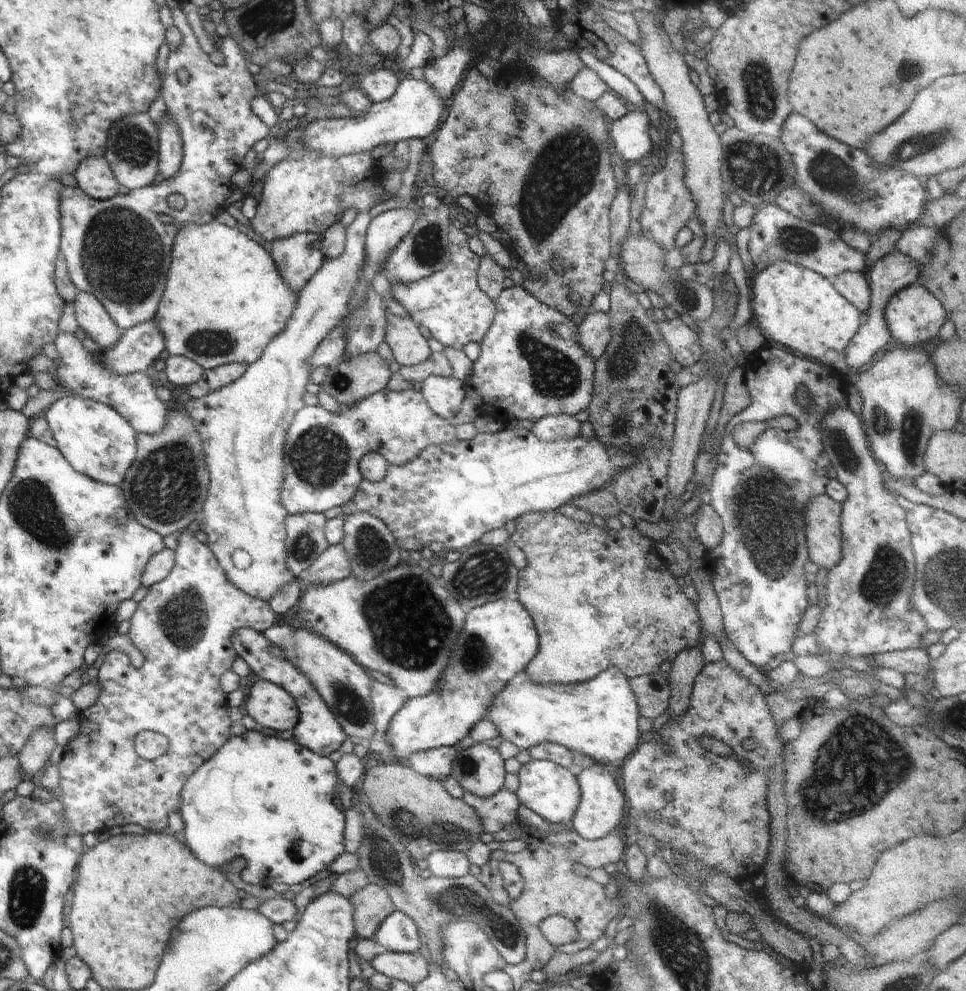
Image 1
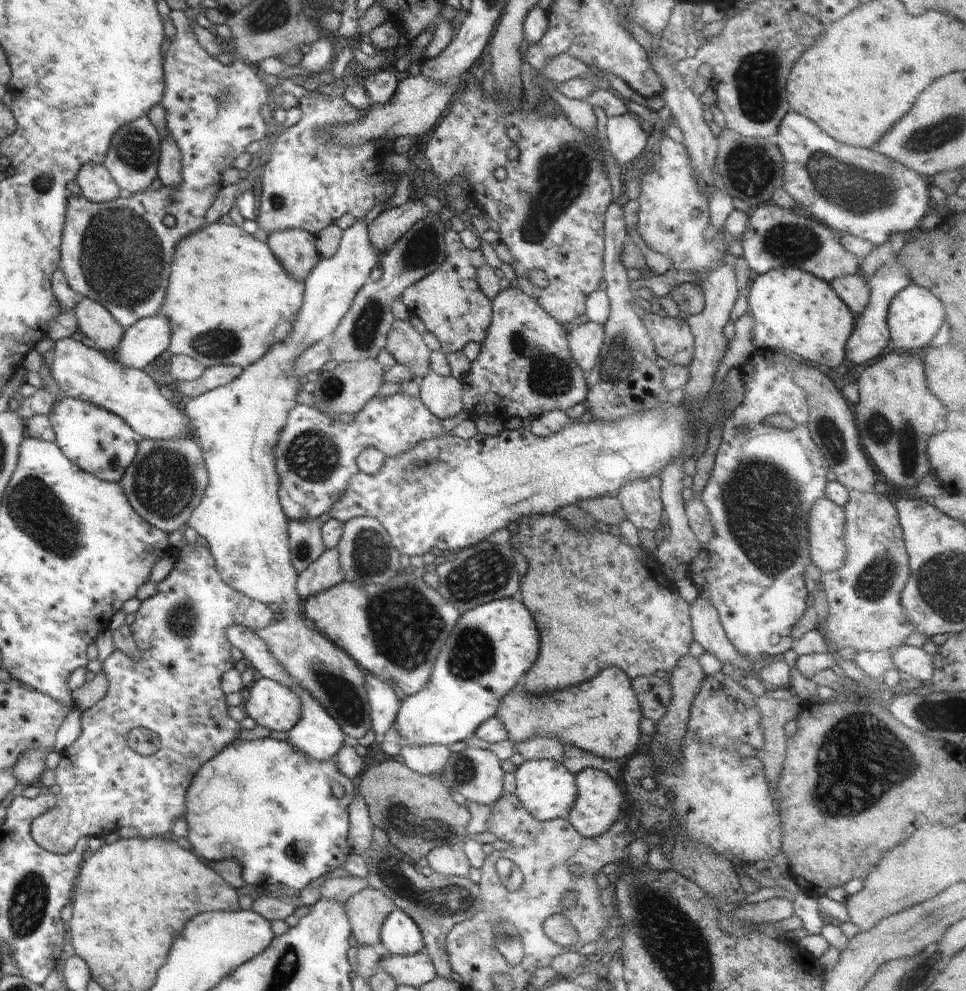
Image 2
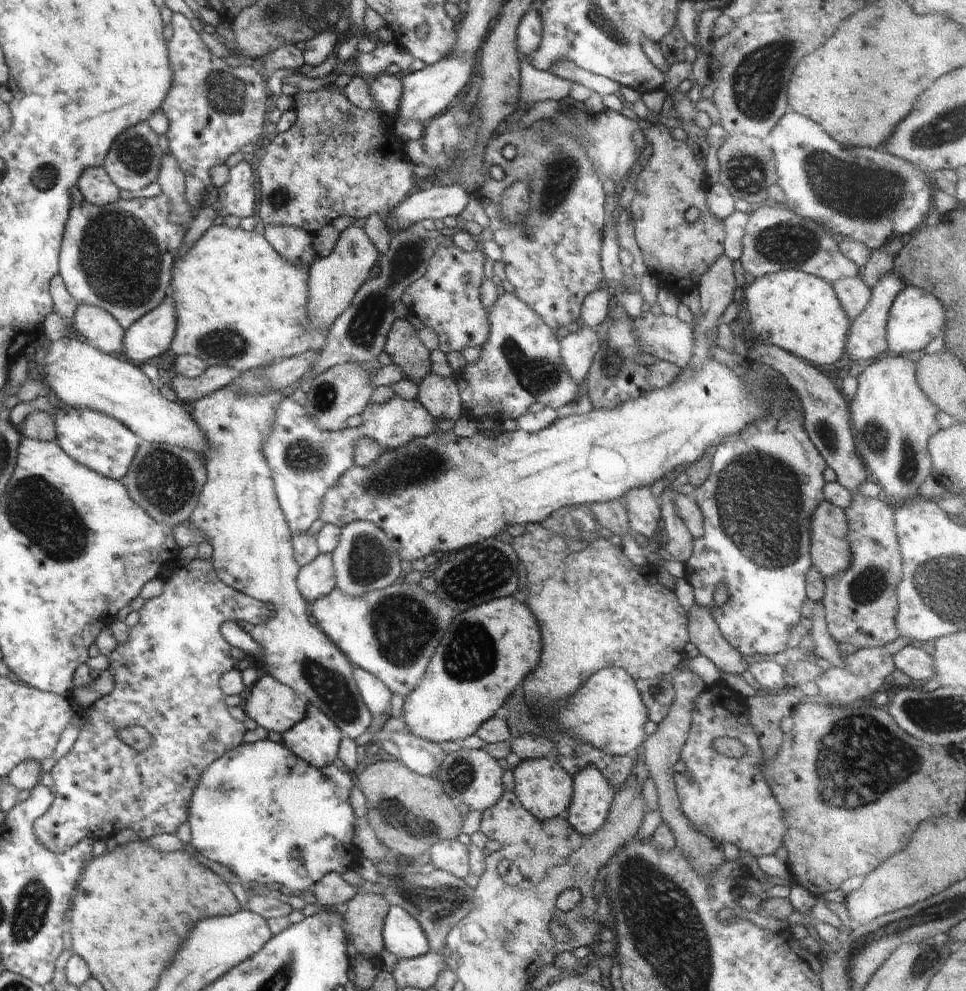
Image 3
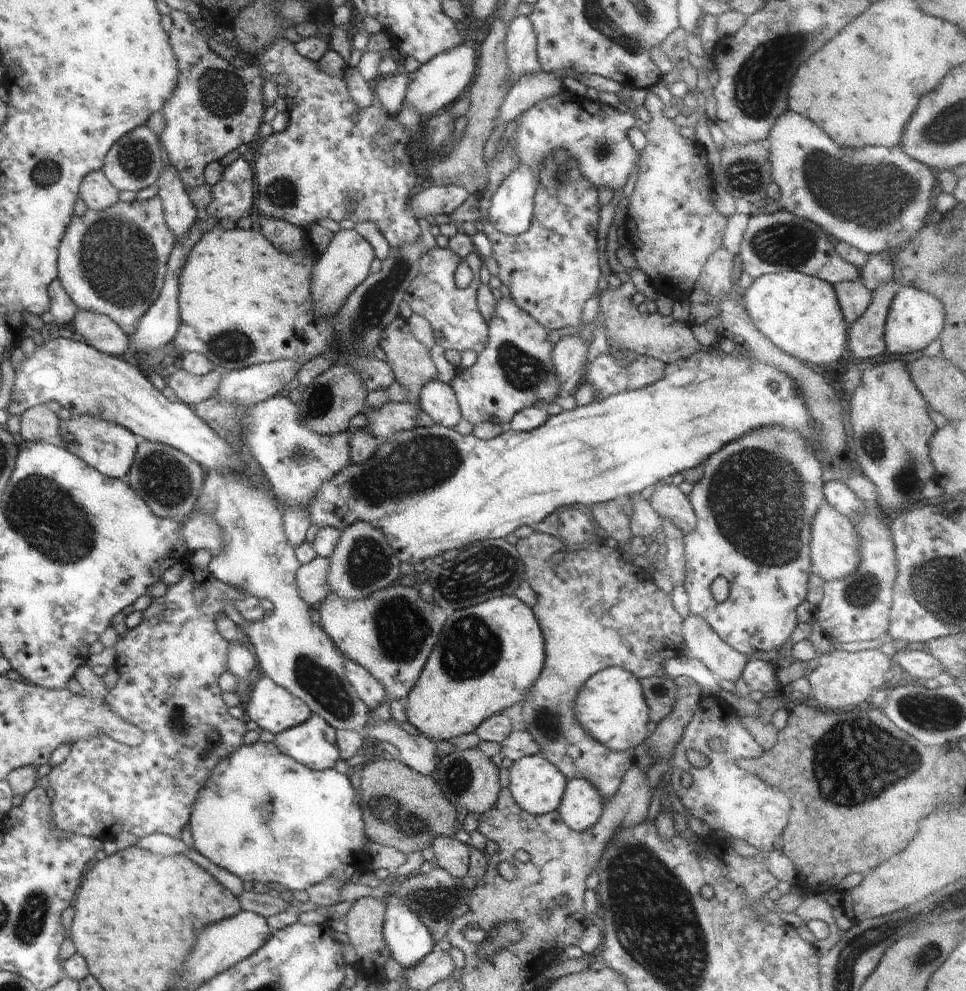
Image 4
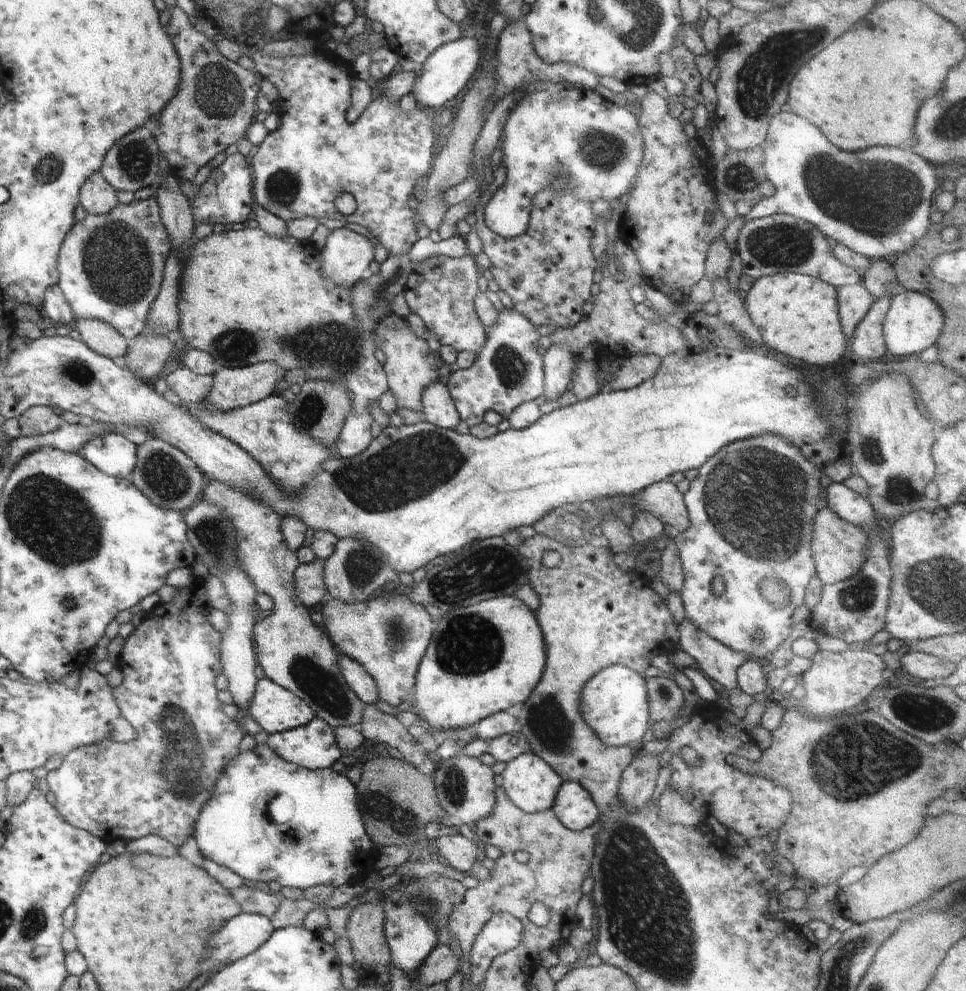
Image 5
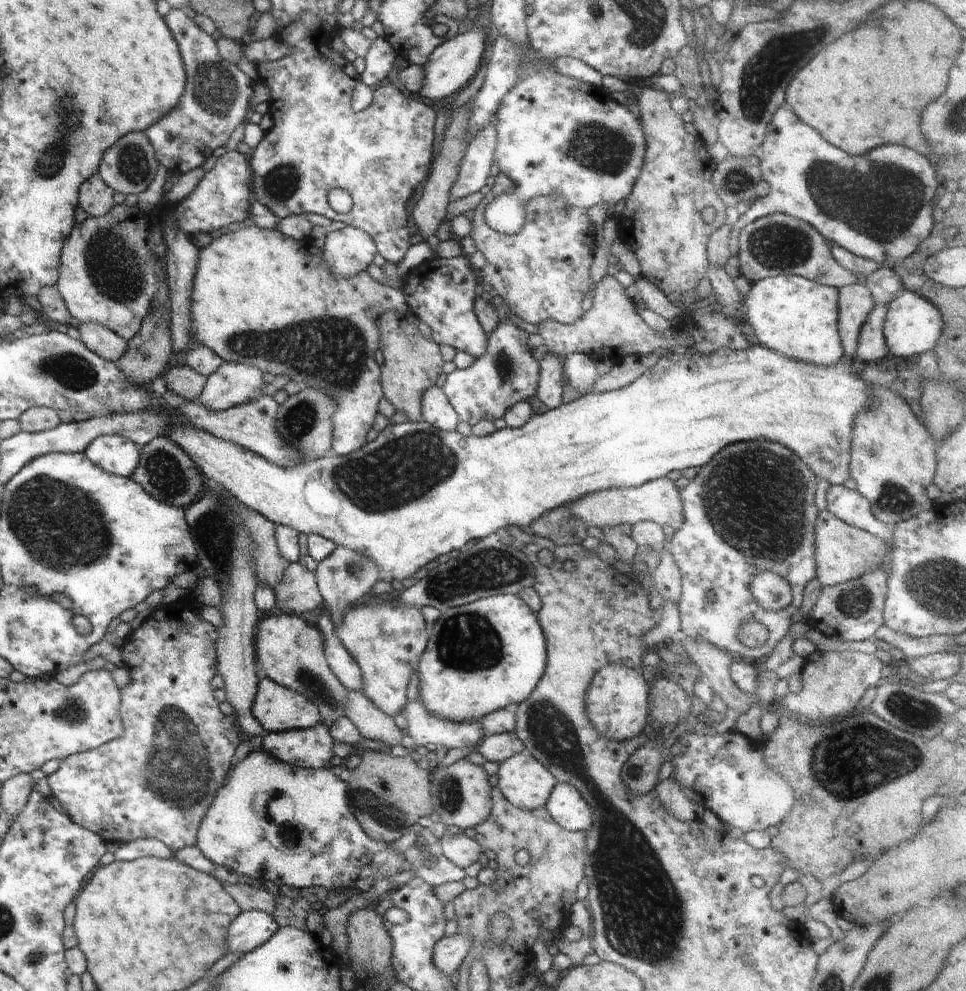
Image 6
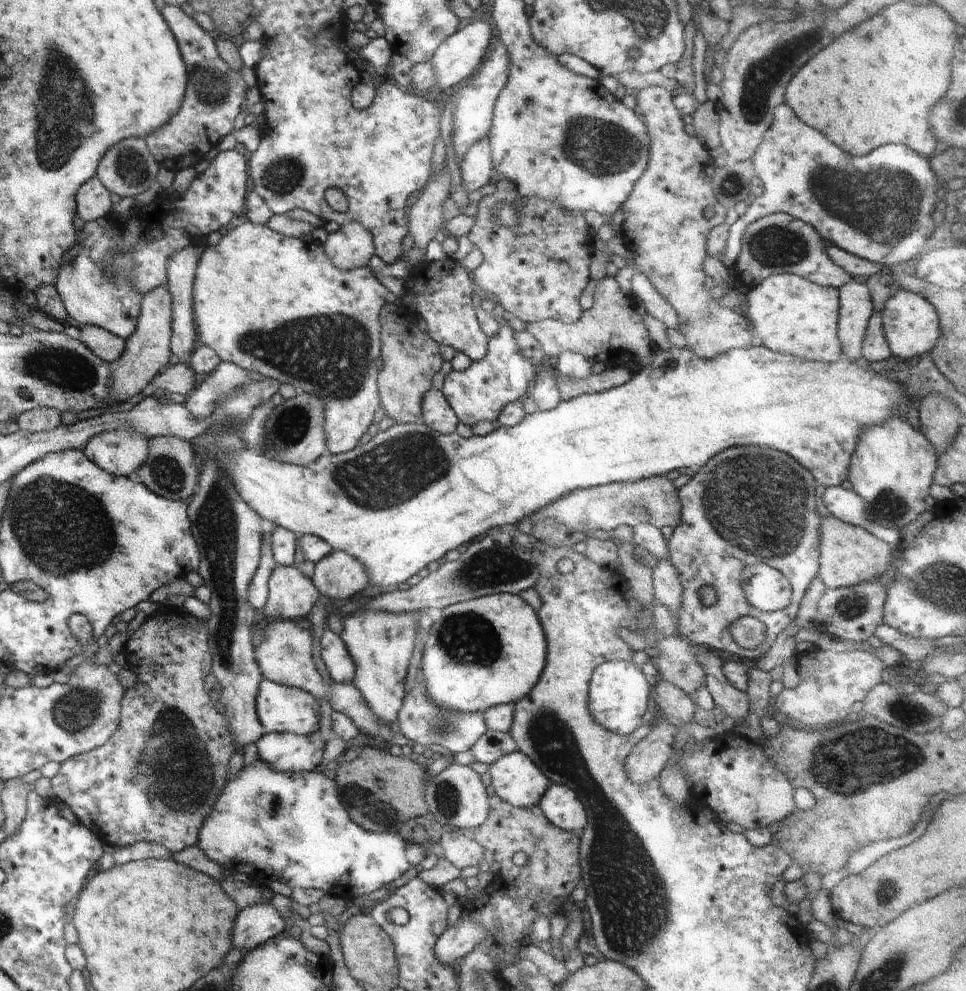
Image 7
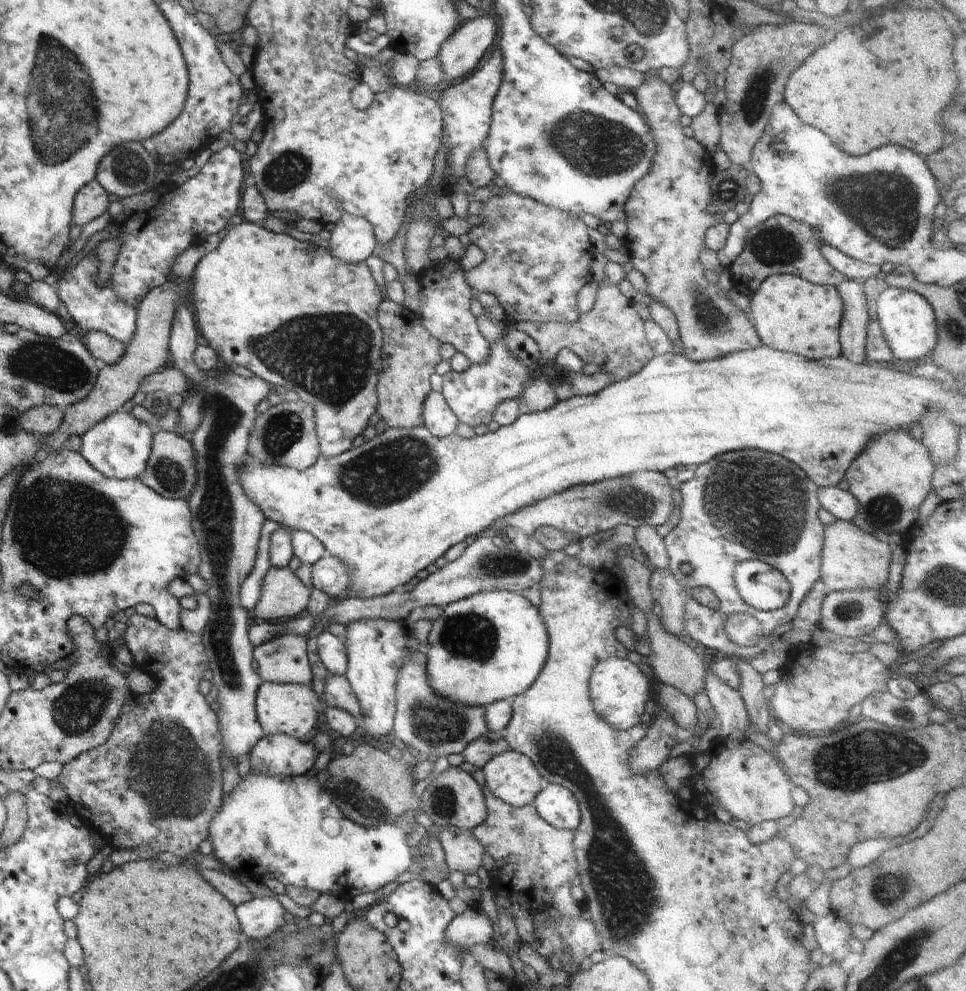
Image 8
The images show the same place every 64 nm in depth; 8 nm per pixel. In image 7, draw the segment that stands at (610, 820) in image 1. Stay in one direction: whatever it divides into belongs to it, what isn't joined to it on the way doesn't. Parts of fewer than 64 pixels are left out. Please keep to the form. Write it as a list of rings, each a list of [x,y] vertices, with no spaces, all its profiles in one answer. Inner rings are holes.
[[[552,783],[538,804],[543,816],[558,829],[576,836],[582,834],[587,824],[586,814],[576,794],[563,785]]]

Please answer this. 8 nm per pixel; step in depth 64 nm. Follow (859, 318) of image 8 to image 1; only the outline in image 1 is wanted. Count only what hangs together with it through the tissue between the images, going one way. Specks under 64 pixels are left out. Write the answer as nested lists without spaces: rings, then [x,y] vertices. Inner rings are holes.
[[[844,271],[837,274],[832,281],[838,294],[842,294],[860,312],[864,314],[867,312],[870,306],[871,290],[865,272]]]

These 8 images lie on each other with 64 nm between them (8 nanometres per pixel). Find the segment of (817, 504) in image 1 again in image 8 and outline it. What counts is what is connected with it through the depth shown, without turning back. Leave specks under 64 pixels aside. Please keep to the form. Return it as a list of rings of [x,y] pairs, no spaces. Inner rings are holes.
[[[837,519],[825,527],[820,580],[829,592],[855,589],[883,591],[889,576],[890,558],[892,558],[892,552],[886,540],[863,534],[850,521]]]

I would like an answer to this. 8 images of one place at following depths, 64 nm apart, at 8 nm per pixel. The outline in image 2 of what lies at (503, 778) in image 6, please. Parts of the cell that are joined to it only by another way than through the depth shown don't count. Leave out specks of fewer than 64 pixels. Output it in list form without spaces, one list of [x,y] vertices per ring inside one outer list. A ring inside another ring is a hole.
[[[556,760],[525,761],[516,767],[515,795],[521,800],[522,806],[539,821],[568,819],[570,810],[576,802],[578,790],[573,775],[563,764]]]

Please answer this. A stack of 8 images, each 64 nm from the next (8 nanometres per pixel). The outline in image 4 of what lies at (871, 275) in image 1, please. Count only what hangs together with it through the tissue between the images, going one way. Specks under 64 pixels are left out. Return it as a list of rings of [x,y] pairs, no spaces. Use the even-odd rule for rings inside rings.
[[[893,281],[886,282],[878,290],[874,290],[870,306],[849,326],[847,348],[854,352],[856,362],[872,362],[876,356],[882,356],[886,352],[886,319],[899,288],[900,286]]]

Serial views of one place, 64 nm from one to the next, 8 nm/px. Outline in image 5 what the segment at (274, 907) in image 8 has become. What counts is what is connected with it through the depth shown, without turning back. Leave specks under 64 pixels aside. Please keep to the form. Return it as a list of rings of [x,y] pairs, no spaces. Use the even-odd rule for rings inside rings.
[[[241,911],[234,918],[225,922],[222,932],[212,940],[212,956],[206,960],[204,970],[216,966],[226,968],[232,962],[248,956],[270,938],[274,932],[270,919],[262,914]]]

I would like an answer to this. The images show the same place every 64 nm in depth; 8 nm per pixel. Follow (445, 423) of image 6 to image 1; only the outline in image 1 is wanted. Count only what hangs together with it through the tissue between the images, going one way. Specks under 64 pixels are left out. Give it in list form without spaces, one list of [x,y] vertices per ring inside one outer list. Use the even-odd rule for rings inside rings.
[[[430,375],[422,381],[421,393],[433,414],[451,423],[462,408],[465,383],[454,377]]]

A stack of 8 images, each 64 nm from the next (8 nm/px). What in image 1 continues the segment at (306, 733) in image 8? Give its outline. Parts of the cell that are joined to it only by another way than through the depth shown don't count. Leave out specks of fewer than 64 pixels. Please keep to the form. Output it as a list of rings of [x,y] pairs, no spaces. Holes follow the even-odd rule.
[[[252,679],[247,688],[246,712],[270,730],[292,730],[299,719],[294,698],[267,680]]]

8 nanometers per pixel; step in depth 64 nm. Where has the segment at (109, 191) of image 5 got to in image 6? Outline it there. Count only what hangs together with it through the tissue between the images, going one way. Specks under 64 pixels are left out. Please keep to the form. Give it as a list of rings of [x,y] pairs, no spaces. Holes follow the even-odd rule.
[[[97,175],[85,181],[81,188],[81,196],[78,196],[82,210],[88,217],[94,219],[98,219],[112,210],[112,206],[116,205],[112,198],[114,198],[112,189]]]

